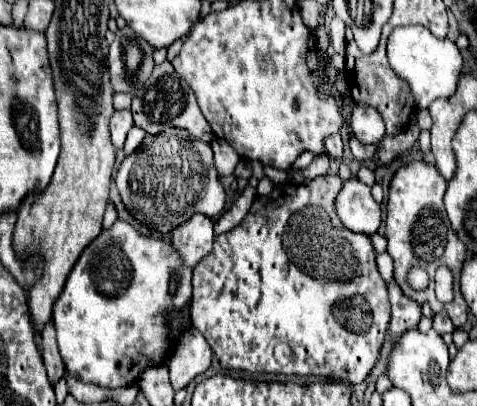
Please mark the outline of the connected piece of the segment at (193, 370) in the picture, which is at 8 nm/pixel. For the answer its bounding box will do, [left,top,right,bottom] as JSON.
[170,328,212,390]

